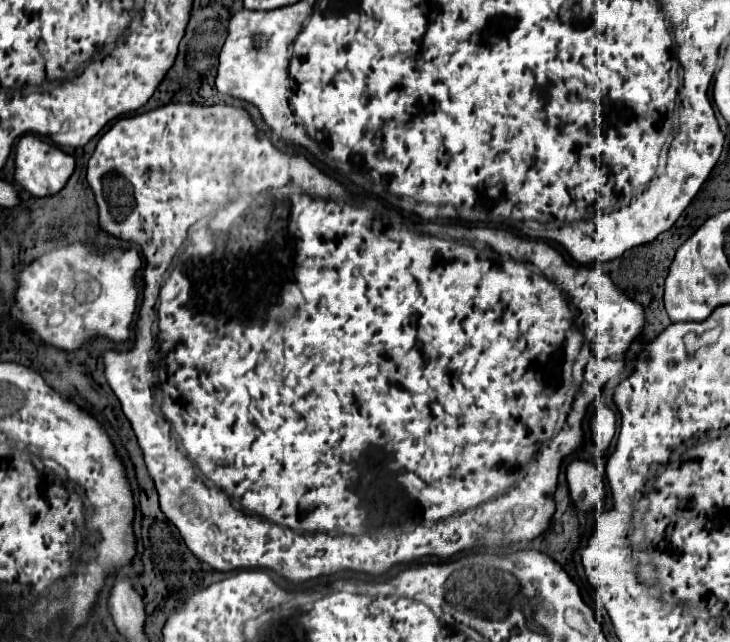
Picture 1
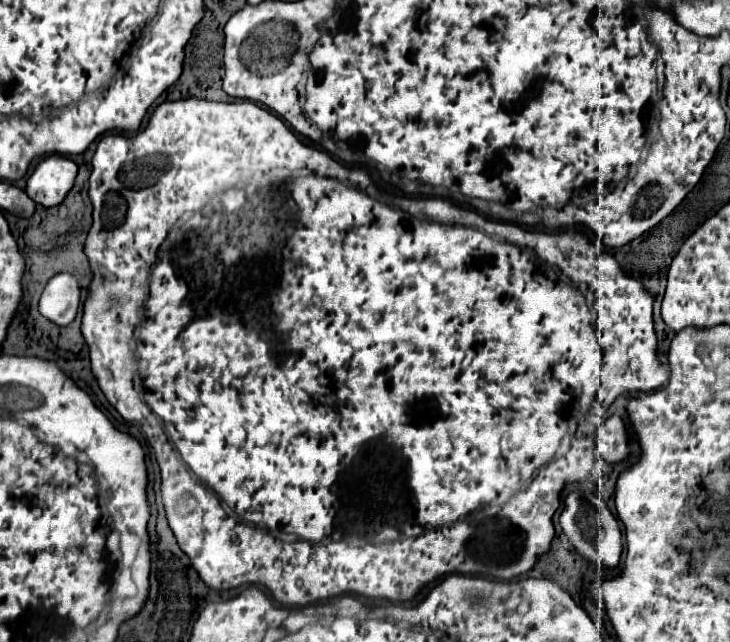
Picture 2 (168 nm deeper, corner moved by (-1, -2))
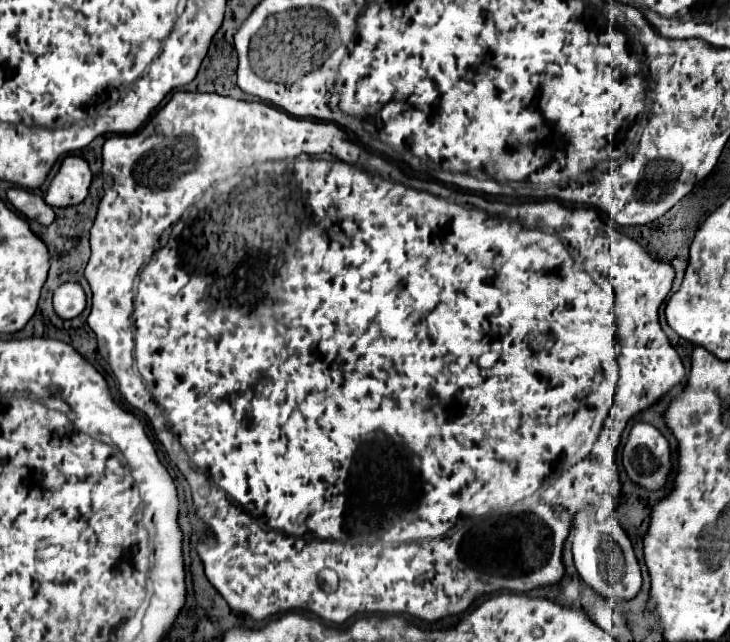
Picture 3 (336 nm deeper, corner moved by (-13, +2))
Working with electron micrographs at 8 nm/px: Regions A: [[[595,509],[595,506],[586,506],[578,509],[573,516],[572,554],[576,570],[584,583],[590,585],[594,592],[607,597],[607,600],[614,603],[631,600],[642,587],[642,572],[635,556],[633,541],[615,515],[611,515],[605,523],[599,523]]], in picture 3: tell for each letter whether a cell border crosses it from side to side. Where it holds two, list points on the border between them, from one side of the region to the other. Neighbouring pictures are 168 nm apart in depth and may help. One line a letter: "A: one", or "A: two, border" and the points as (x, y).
A: one

